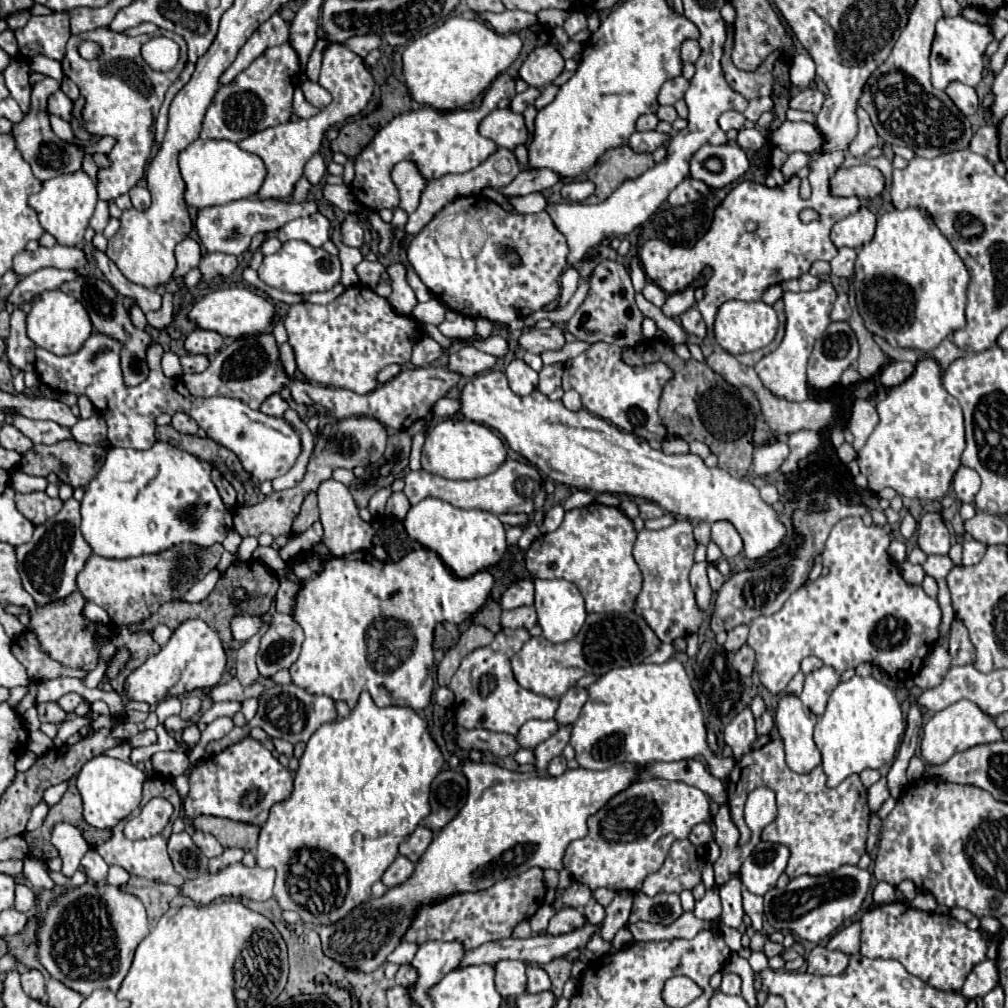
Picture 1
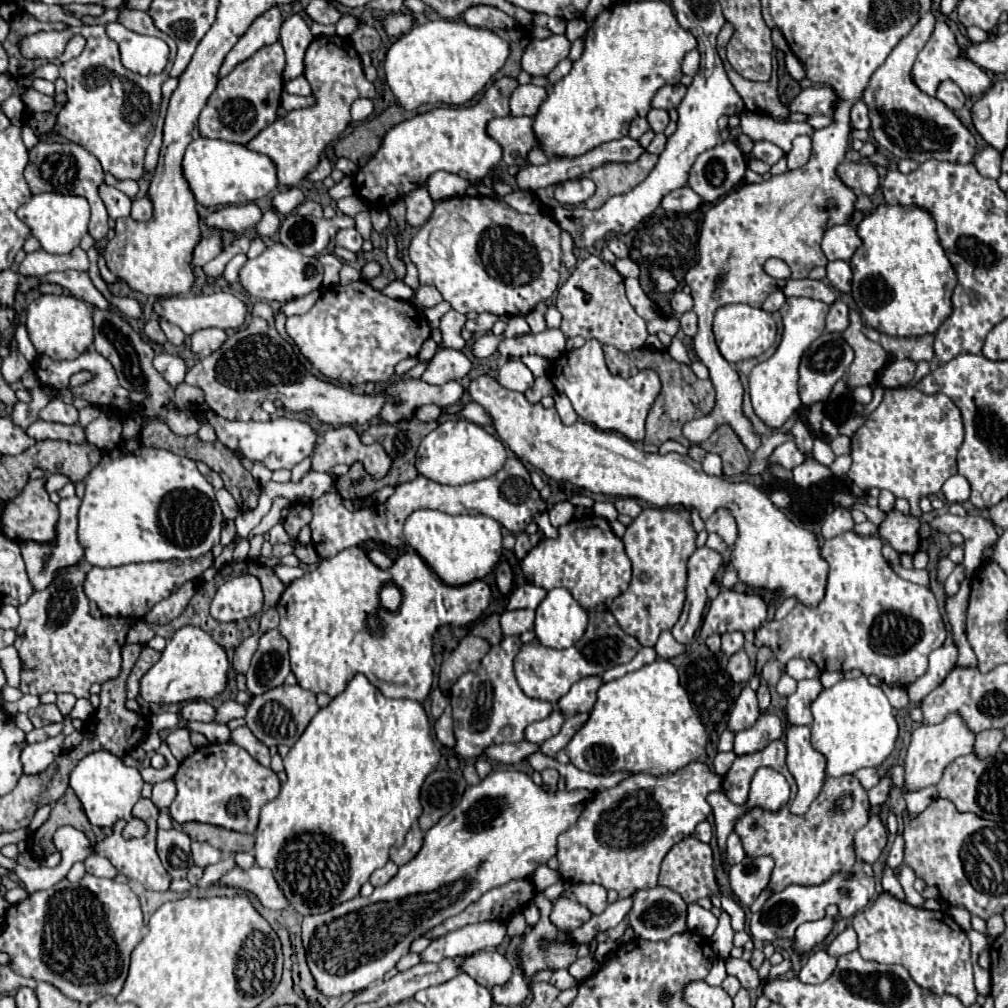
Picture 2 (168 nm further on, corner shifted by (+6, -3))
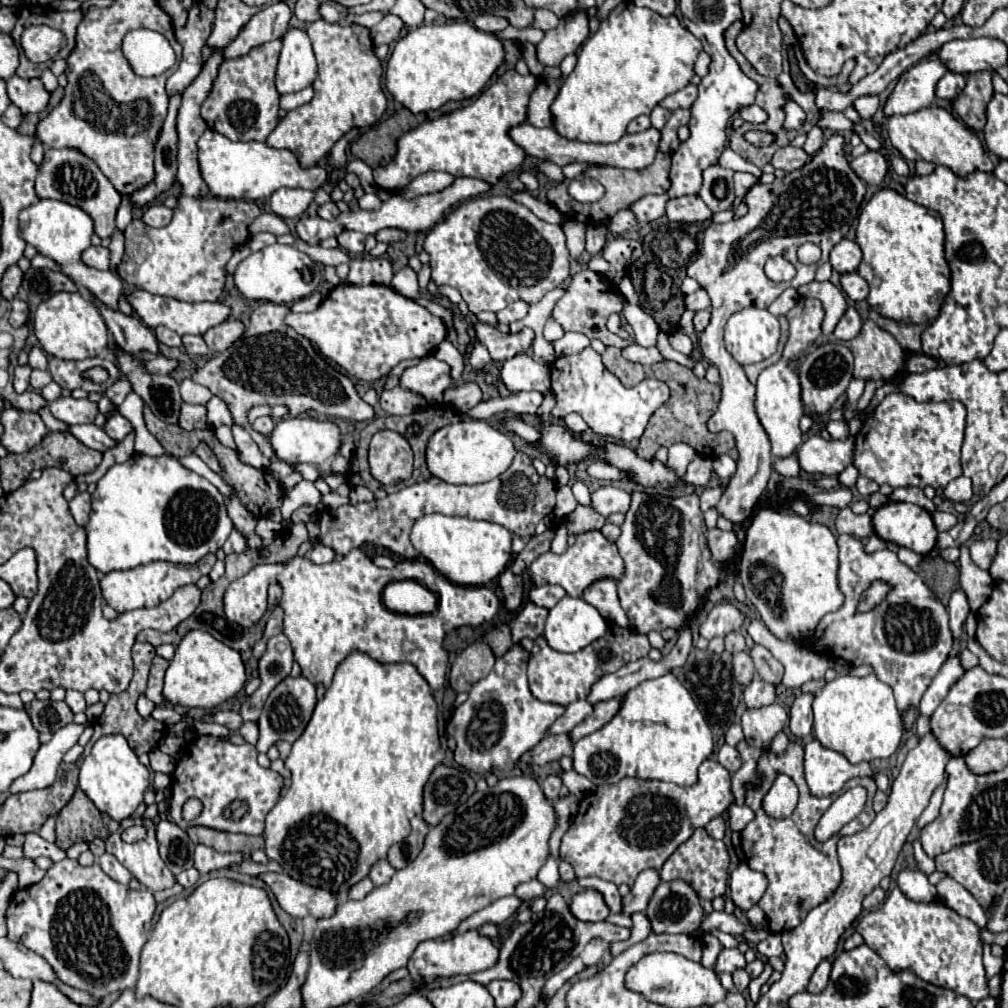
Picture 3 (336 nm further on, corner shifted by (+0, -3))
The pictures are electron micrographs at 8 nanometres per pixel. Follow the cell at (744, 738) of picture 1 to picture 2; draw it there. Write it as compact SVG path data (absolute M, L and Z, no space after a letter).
M747 685L743 687L739 699L735 701L735 707L733 707L733 713L731 713L731 719L729 719L729 729L733 733L745 729L745 725L753 725L753 721L759 717L759 705L757 705L757 695L755 691Z

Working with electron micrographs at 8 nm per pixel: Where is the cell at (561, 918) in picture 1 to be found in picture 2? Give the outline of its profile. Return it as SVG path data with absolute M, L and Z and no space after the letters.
M559 897L553 905L551 921L565 931L573 931L591 919L591 911L573 897Z

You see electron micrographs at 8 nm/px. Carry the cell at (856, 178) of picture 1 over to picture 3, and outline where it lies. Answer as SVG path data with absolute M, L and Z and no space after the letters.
M867 151L865 155L851 159L851 169L853 169L853 171L857 173L857 177L863 179L865 183L869 183L869 185L879 185L879 183L885 179L885 175L887 175L889 165L887 165L887 161L885 161L885 157L883 157L881 153L877 153L877 151Z

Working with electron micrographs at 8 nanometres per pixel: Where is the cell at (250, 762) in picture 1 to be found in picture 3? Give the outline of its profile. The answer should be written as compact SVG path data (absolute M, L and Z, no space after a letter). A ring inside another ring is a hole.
M197 737L195 741L191 741L185 747L183 757L179 757L173 775L169 815L181 829L187 829L191 825L205 825L229 833L261 835L265 815L279 801L283 787L283 777L279 773L257 763L257 749L253 745L233 745L229 741L219 741L217 737ZM189 797L195 797L203 803L201 815L193 821L185 821L181 815L181 809Z

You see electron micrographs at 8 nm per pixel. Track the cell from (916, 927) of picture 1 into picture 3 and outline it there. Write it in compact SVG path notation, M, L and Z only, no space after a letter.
M895 887L877 909L859 919L855 929L863 937L865 945L885 959L893 971L909 969L923 981L951 989L971 1001L989 995L979 927L941 901L917 903L907 899L901 889Z

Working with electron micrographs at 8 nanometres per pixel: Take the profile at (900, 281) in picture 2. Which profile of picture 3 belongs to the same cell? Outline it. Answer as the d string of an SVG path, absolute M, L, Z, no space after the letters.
M881 189L861 211L855 241L863 251L857 273L869 283L871 309L893 321L935 321L943 297L951 291L941 217L891 189Z

